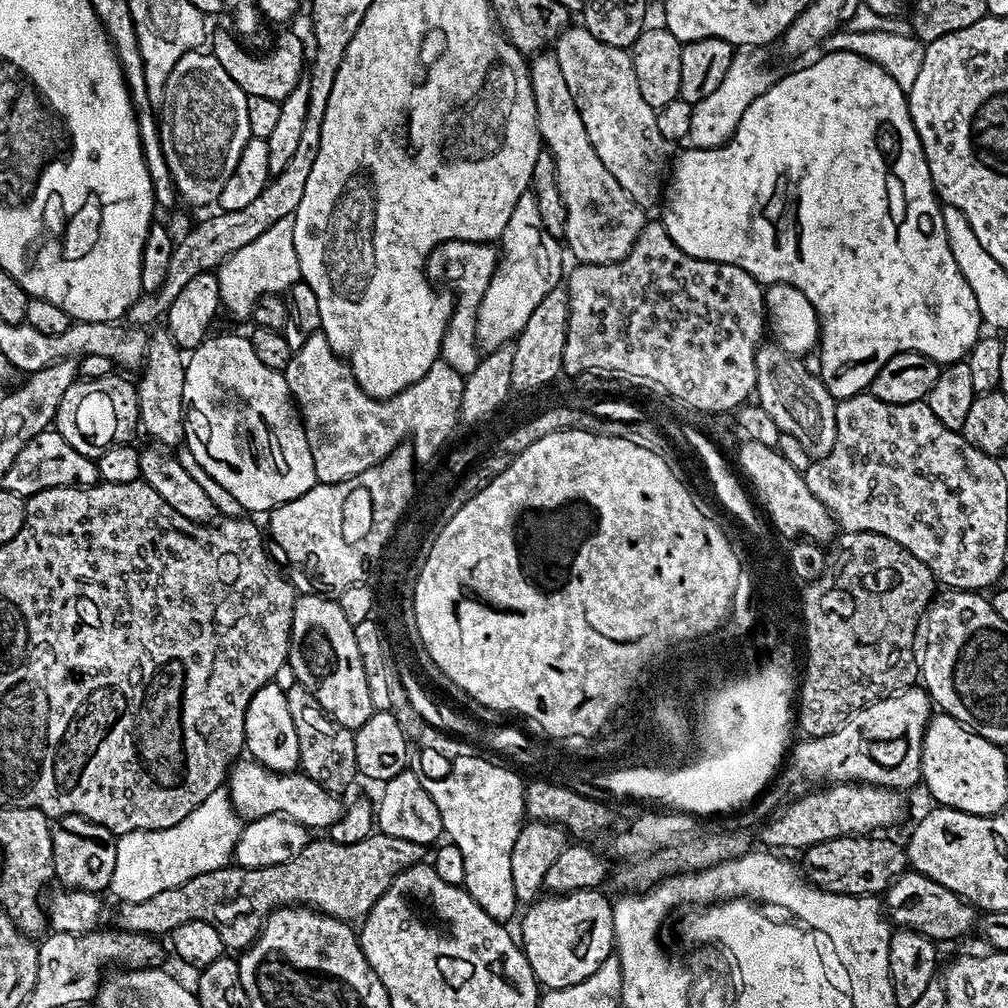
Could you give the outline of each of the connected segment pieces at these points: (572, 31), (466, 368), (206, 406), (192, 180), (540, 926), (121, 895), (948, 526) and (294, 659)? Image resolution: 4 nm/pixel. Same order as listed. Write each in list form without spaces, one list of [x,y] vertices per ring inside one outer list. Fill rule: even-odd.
[[[569,26],[556,40],[554,55],[562,66],[562,78],[570,89],[570,98],[582,114],[582,126],[590,138],[590,146],[602,158],[602,166],[614,174],[618,186],[645,210],[661,203],[670,176],[670,145],[658,131],[656,109],[642,98],[638,78],[634,78],[634,62],[627,48],[610,46],[583,26]]]
[[[450,239],[440,243],[425,260],[425,272],[435,285],[448,285],[454,295],[454,307],[447,332],[443,335],[440,347],[441,359],[452,368],[467,376],[478,366],[480,350],[476,335],[478,306],[482,294],[495,276],[499,263],[499,253],[491,244],[466,242],[462,239]],[[444,283],[444,284],[440,284]]]
[[[209,335],[197,348],[191,349],[186,360],[184,399],[184,439],[186,449],[194,454],[200,466],[226,490],[238,498],[248,514],[267,514],[280,504],[290,502],[317,484],[310,442],[306,442],[304,422],[296,407],[283,372],[270,370],[254,354],[247,335]]]
[[[197,50],[195,52],[187,52],[182,54],[182,58],[178,58],[178,66],[174,66],[174,70],[170,70],[170,78],[166,78],[166,86],[164,87],[164,103],[158,112],[158,123],[160,125],[160,141],[162,142],[162,154],[166,158],[166,166],[170,166],[170,174],[172,181],[176,187],[176,195],[181,201],[185,200],[188,204],[200,208],[203,204],[215,205],[222,194],[222,186],[226,186],[230,174],[234,174],[234,166],[238,166],[238,158],[242,158],[242,150],[246,146],[248,140],[253,139],[250,134],[250,121],[246,119],[246,102],[248,95],[238,86],[238,82],[234,82],[234,78],[230,78],[230,74],[226,74],[226,70],[222,70],[222,65],[218,63],[218,58],[214,58],[211,51]]]
[[[583,888],[580,892],[548,894],[537,899],[524,917],[519,917],[519,943],[537,981],[545,989],[574,986],[574,982],[590,978],[590,974],[594,974],[594,970],[598,970],[598,966],[613,955],[616,942],[613,901],[607,900],[602,893],[600,890]]]
[[[221,787],[174,826],[157,832],[131,832],[119,837],[111,895],[116,895],[117,901],[125,904],[143,902],[162,890],[170,890],[170,886],[182,886],[182,882],[198,874],[229,867],[241,827],[242,817],[232,805],[227,791]]]
[[[861,394],[837,403],[834,447],[831,448],[830,454],[826,454],[821,460],[812,461],[812,465],[803,473],[806,486],[810,486],[810,494],[814,494],[814,498],[818,498],[822,506],[826,506],[832,519],[843,531],[882,534],[890,538],[890,542],[898,542],[898,546],[910,550],[910,554],[914,554],[918,562],[926,562],[928,569],[935,574],[937,581],[945,589],[971,592],[991,589],[1000,576],[1000,479],[1004,476],[1004,468],[999,464],[1000,462],[997,457],[987,456],[982,450],[966,442],[963,431],[955,432],[942,426],[942,422],[934,418],[934,410],[930,410],[928,403],[923,400],[891,404],[882,402],[870,394]]]
[[[304,596],[297,599],[292,619],[292,641],[288,647],[288,665],[294,670],[296,683],[303,688],[314,689],[318,702],[343,728],[357,729],[373,714],[370,702],[370,686],[366,686],[366,670],[362,666],[362,654],[358,654],[358,642],[354,642],[354,625],[346,622],[339,603],[324,596]]]

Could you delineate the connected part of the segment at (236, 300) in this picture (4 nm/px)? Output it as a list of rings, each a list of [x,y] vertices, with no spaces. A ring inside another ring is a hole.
[[[287,216],[274,222],[266,234],[258,234],[254,242],[242,246],[220,265],[216,272],[223,311],[236,316],[251,317],[252,307],[263,296],[282,294],[290,286],[301,283],[298,250],[294,250],[294,219]]]

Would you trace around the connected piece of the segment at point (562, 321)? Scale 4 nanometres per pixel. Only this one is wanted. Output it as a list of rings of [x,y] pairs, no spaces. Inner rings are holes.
[[[561,286],[550,290],[534,314],[530,314],[530,322],[520,331],[514,343],[514,364],[512,366],[512,387],[516,392],[532,392],[535,388],[544,388],[556,375],[564,372],[564,351],[566,350],[566,332],[570,318],[570,298],[567,287]]]

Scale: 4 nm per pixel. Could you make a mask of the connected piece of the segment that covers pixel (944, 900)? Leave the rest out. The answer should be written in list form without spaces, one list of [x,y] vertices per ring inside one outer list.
[[[906,871],[888,887],[882,896],[882,907],[887,919],[896,928],[913,928],[933,942],[940,940],[956,940],[978,924],[978,912],[970,902],[966,902],[954,890],[946,890],[946,886],[934,882],[934,878],[926,878],[921,872]]]

